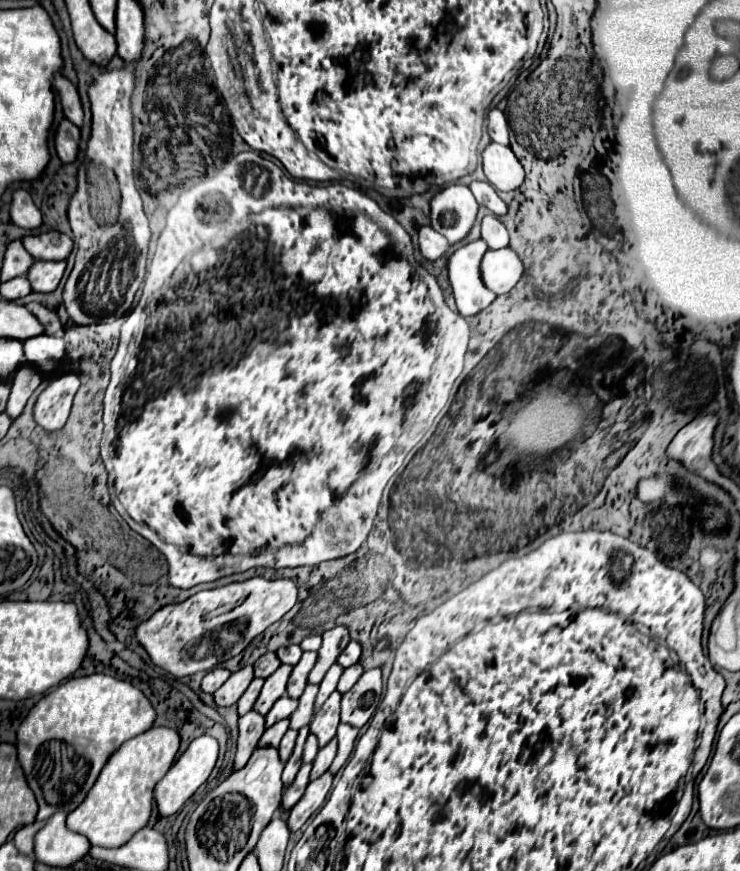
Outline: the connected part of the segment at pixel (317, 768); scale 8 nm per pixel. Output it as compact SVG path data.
M331 739L325 747L321 747L321 749L319 749L319 753L317 753L315 761L313 761L311 779L321 777L321 775L329 769L329 765L331 765L331 763L333 763L333 759L335 759L335 753L337 753L337 739Z

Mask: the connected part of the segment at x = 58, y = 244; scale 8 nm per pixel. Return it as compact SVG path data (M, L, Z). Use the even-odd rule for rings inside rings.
M59 231L27 235L23 239L23 245L33 255L35 261L61 261L61 259L67 259L73 249L71 237L67 237Z

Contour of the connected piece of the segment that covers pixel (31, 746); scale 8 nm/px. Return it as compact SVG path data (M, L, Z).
M89 675L89 677L73 677L59 685L53 693L43 697L27 715L27 719L17 729L17 751L19 751L19 763L27 775L27 783L33 789L37 803L39 803L39 815L49 819L53 813L71 813L77 805L81 805L81 799L85 799L85 793L93 787L93 781L97 781L101 769L105 767L105 761L109 761L111 753L115 753L125 741L145 733L145 729L151 729L155 723L155 709L151 701L131 683L115 679L111 675Z

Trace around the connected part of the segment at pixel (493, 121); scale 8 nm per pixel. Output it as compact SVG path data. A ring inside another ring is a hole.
M491 109L491 111L489 111L487 131L489 131L489 135L491 135L491 139L493 139L495 143L509 145L509 125L507 125L505 115L503 115L499 109Z

